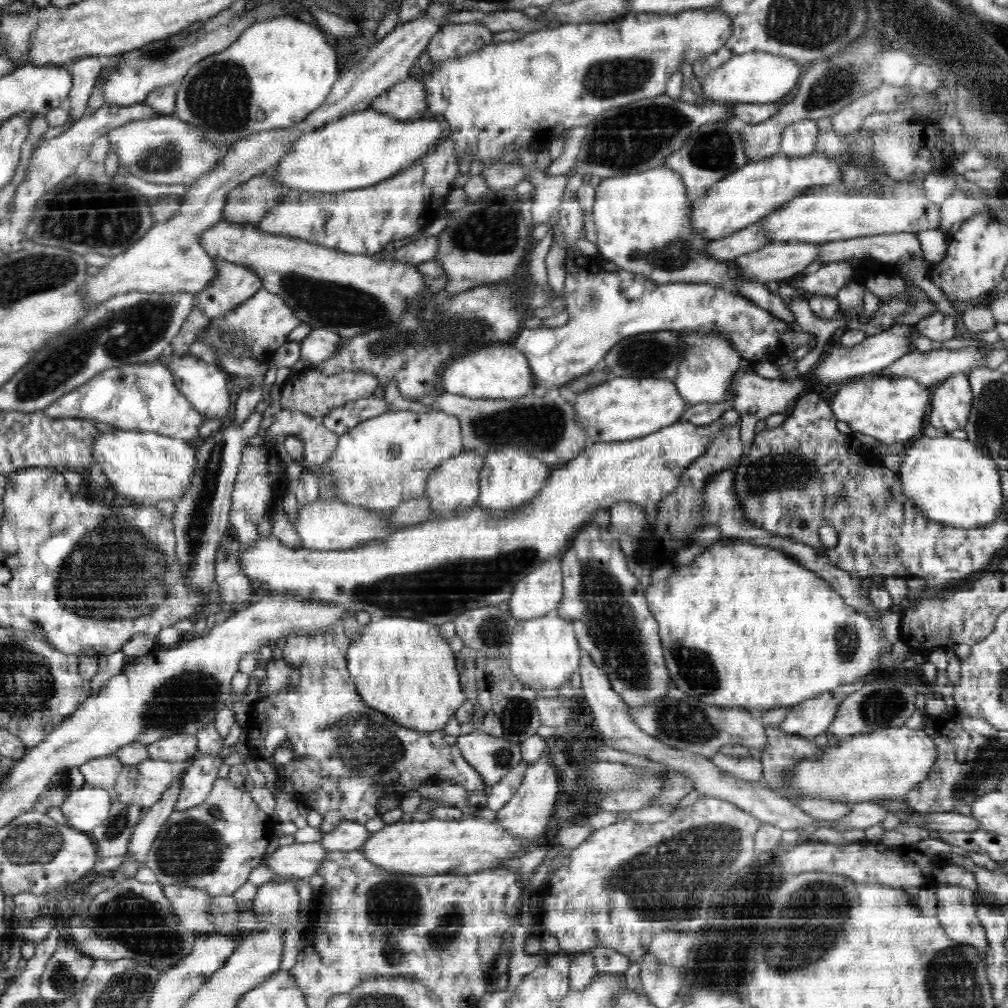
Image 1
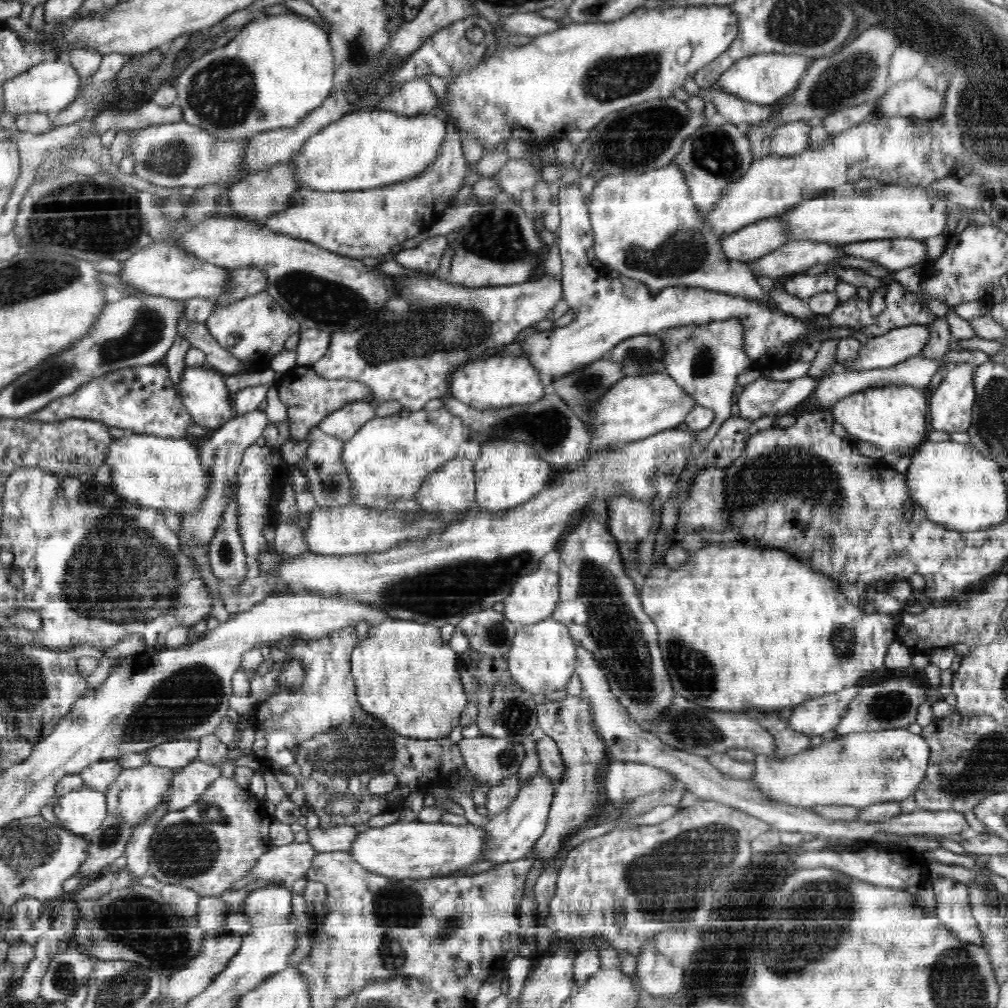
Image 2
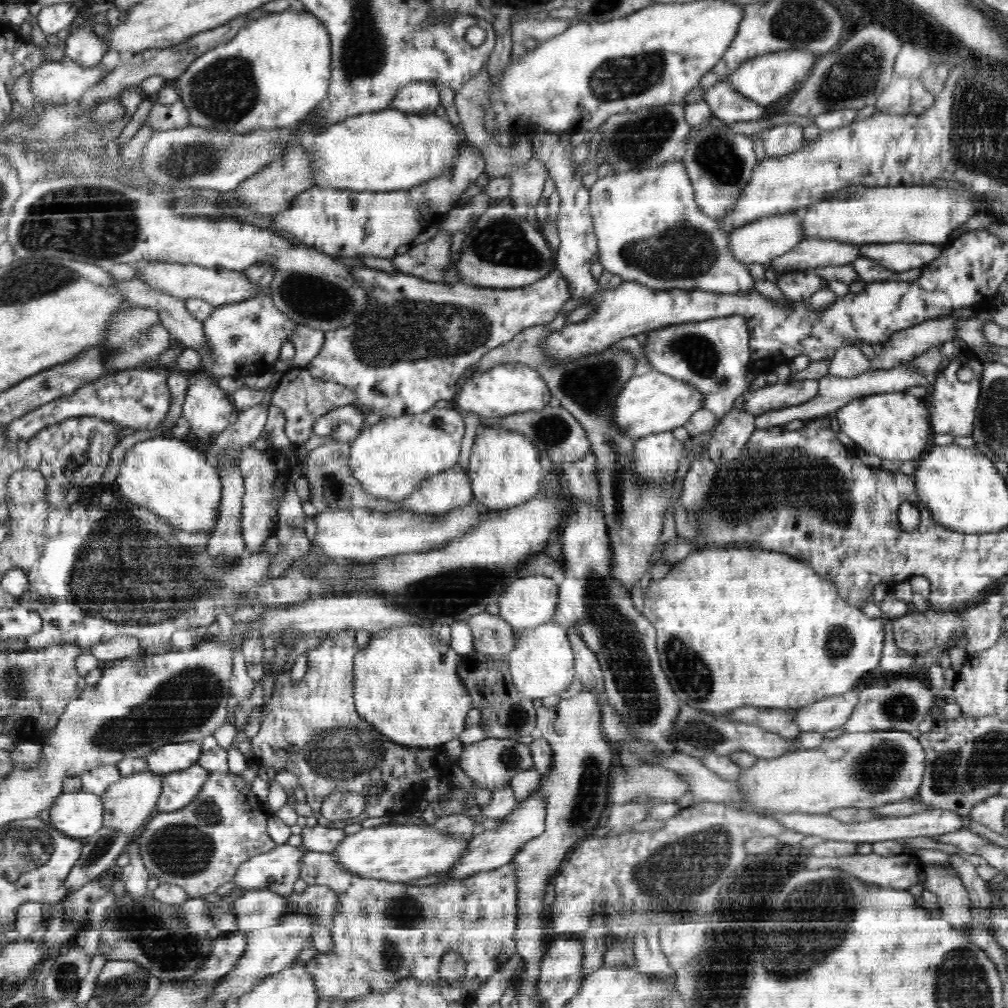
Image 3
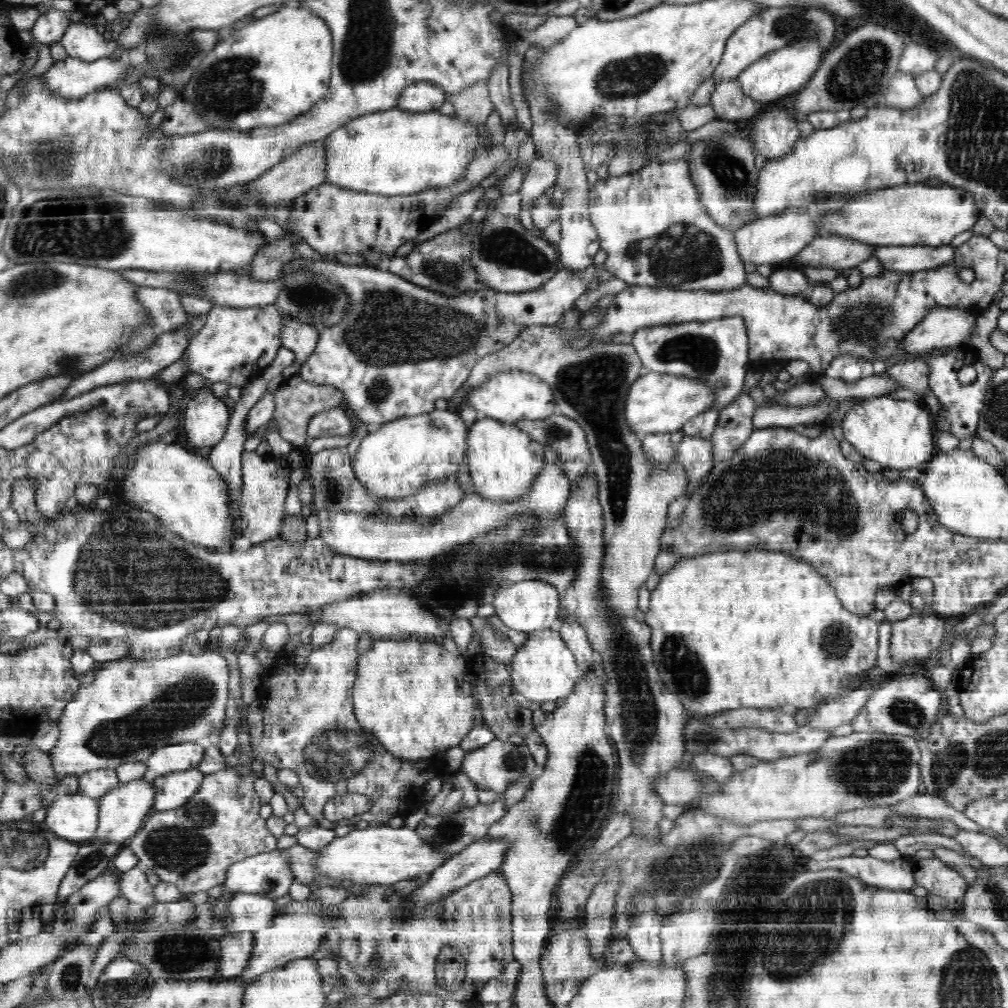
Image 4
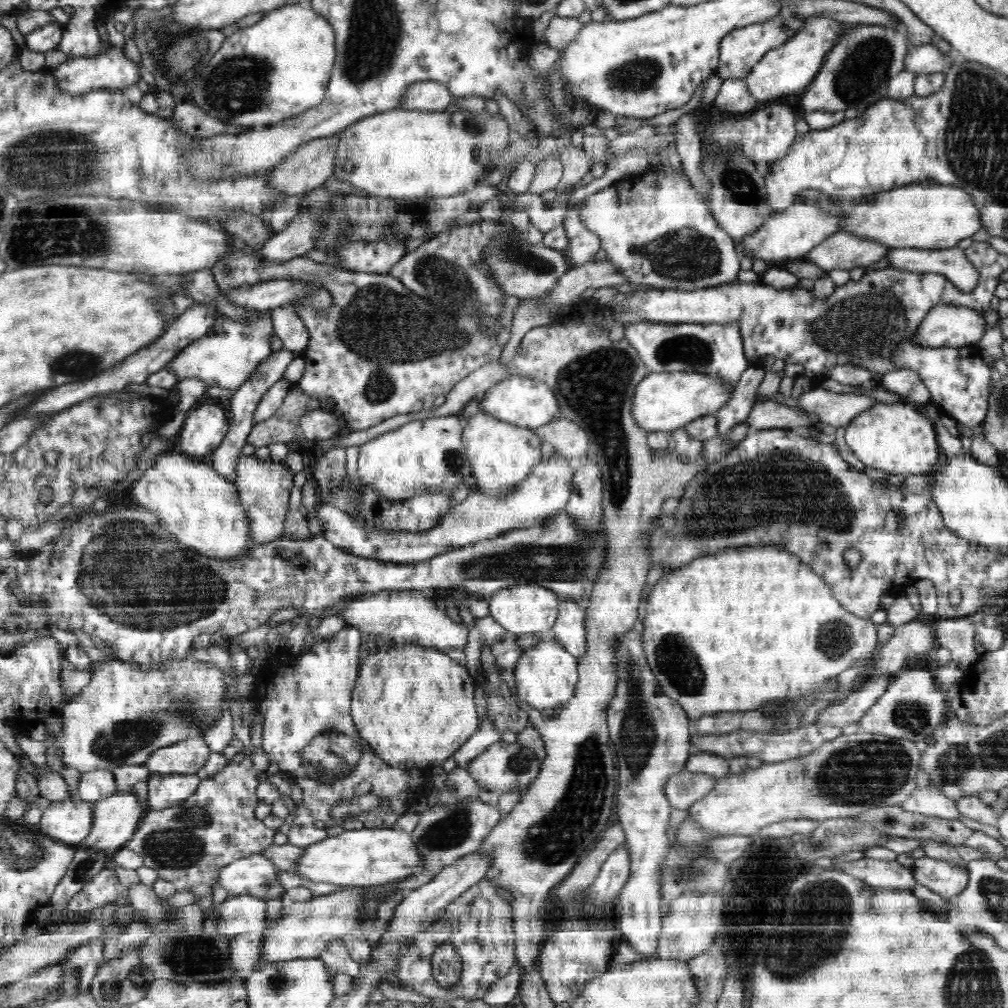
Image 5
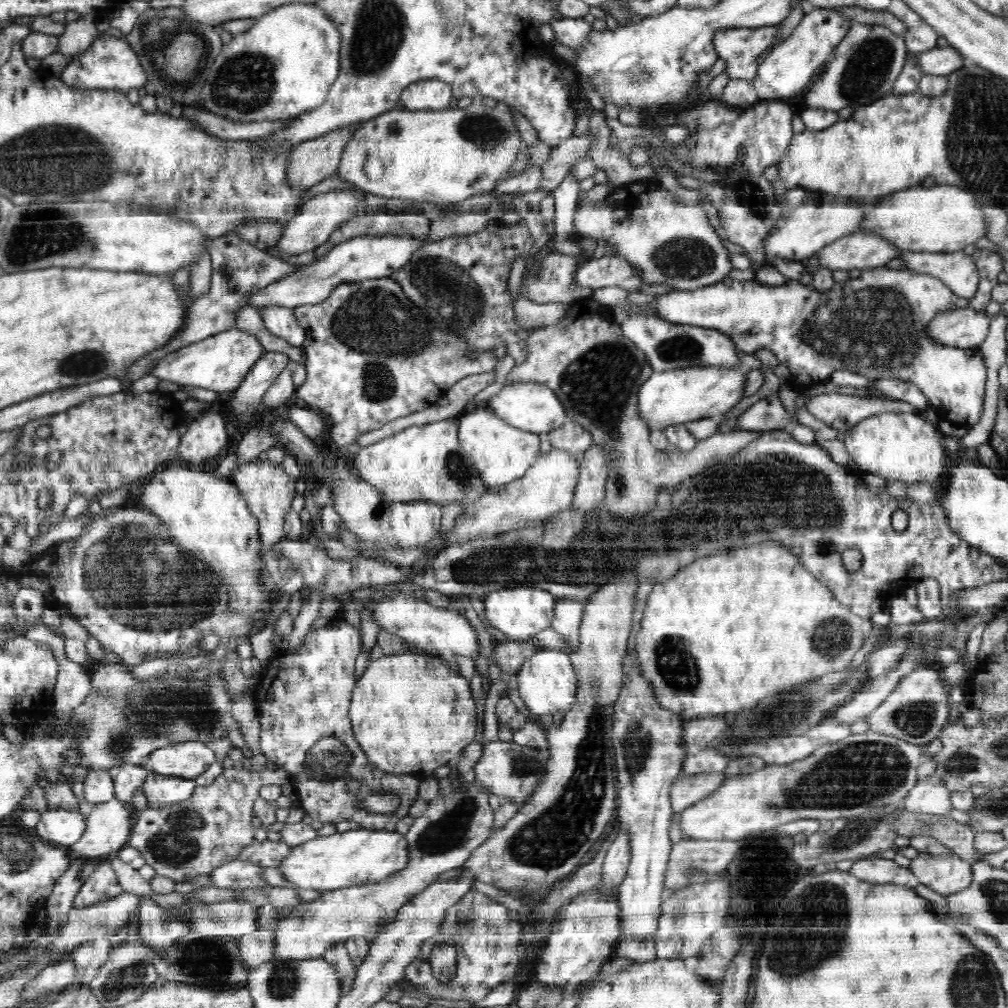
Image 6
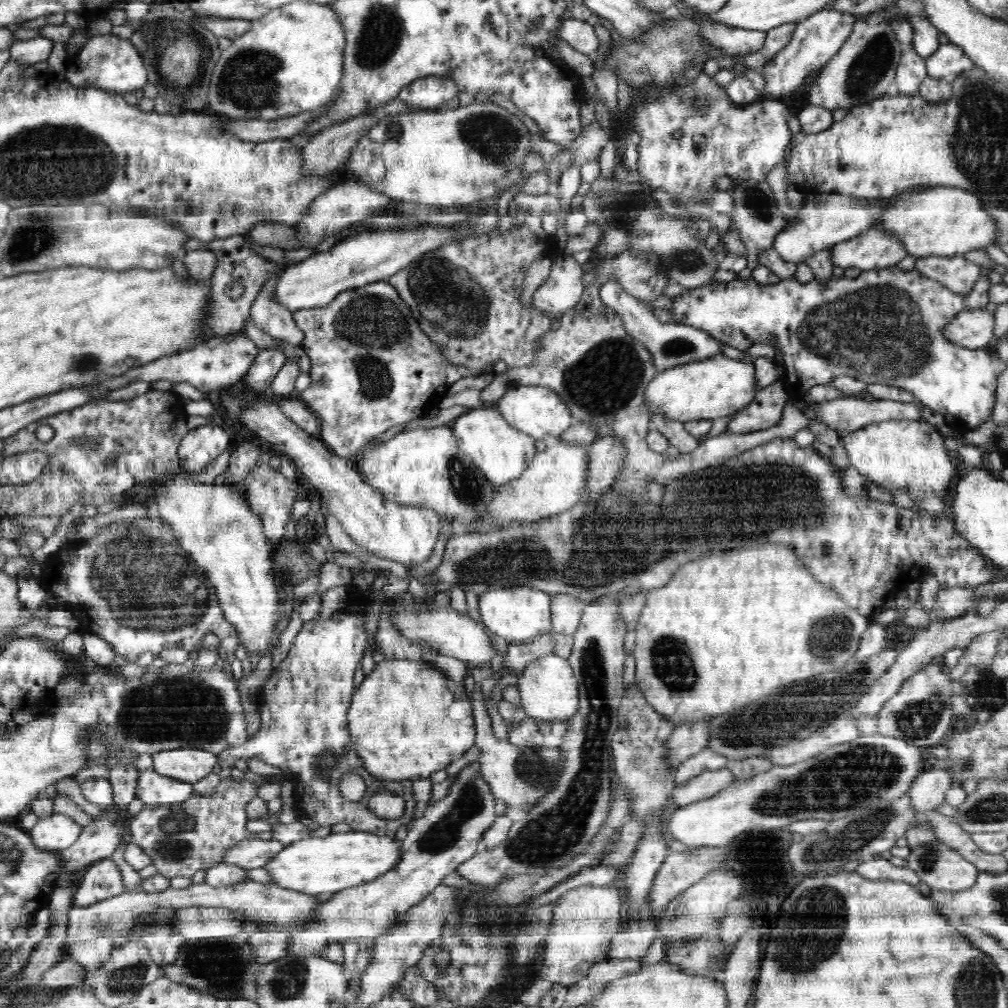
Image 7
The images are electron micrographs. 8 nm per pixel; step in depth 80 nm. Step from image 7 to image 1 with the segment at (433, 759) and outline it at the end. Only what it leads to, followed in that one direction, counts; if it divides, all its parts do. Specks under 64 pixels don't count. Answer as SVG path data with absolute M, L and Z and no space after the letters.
M413 617L373 618L346 652L346 664L358 695L369 708L416 732L444 729L465 695L461 690L455 654L435 625Z

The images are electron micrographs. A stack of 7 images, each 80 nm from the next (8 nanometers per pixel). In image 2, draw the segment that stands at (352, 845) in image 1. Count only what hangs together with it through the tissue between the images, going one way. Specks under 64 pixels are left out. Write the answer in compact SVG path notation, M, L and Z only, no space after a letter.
M341 825L332 828L310 828L307 843L317 852L346 851L350 843L360 836L354 825Z

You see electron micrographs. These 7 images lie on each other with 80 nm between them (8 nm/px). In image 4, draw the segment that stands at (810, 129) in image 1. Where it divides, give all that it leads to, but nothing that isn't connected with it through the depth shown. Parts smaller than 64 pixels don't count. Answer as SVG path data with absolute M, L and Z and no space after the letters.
M772 108L760 118L746 121L747 128L738 133L747 136L754 145L754 152L768 160L790 154L797 146L801 133L798 122L787 110Z

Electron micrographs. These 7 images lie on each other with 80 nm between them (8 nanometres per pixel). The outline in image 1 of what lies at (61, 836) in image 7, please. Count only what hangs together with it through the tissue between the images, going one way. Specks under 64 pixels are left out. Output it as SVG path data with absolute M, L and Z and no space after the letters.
M85 783L70 792L60 805L60 810L67 818L68 827L89 834L109 817L112 799L112 793L106 789Z

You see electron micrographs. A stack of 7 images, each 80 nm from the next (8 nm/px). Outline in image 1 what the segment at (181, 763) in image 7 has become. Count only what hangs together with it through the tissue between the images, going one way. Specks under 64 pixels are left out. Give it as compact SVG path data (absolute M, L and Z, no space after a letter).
M176 732L147 745L149 758L164 762L186 762L188 757L197 754L197 735Z

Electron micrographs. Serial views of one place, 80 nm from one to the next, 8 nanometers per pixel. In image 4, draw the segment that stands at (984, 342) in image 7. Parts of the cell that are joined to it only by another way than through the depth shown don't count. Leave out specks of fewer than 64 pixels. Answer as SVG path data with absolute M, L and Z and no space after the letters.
M938 307L902 338L905 357L915 358L943 347L965 347L976 328L970 309Z

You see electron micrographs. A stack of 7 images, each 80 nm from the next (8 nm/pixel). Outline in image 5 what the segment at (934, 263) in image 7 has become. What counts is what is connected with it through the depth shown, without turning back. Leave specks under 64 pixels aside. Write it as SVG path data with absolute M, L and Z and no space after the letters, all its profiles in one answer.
M889 248L884 256L889 266L910 272L940 273L960 292L972 292L980 279L978 263L964 254L964 249Z

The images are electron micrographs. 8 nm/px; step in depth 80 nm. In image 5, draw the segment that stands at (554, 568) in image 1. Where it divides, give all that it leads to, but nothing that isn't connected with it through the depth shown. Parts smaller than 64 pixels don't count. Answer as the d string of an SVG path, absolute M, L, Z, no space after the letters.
M524 584L513 588L502 588L489 598L490 615L500 626L520 636L520 634L539 634L550 631L560 612L561 602L556 593L540 585Z

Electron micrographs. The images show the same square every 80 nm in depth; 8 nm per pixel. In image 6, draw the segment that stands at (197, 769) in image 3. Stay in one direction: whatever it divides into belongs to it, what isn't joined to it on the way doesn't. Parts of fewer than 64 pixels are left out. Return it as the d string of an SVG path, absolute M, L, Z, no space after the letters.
M149 771L142 783L142 792L146 796L148 806L160 808L181 803L189 799L196 790L194 778L164 776Z

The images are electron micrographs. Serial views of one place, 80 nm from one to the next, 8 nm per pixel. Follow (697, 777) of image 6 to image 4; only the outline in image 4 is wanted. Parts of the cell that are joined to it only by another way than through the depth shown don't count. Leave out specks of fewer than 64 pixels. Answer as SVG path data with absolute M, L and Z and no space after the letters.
M675 768L658 776L654 782L654 791L660 795L664 804L685 805L699 799L699 778L691 770Z

